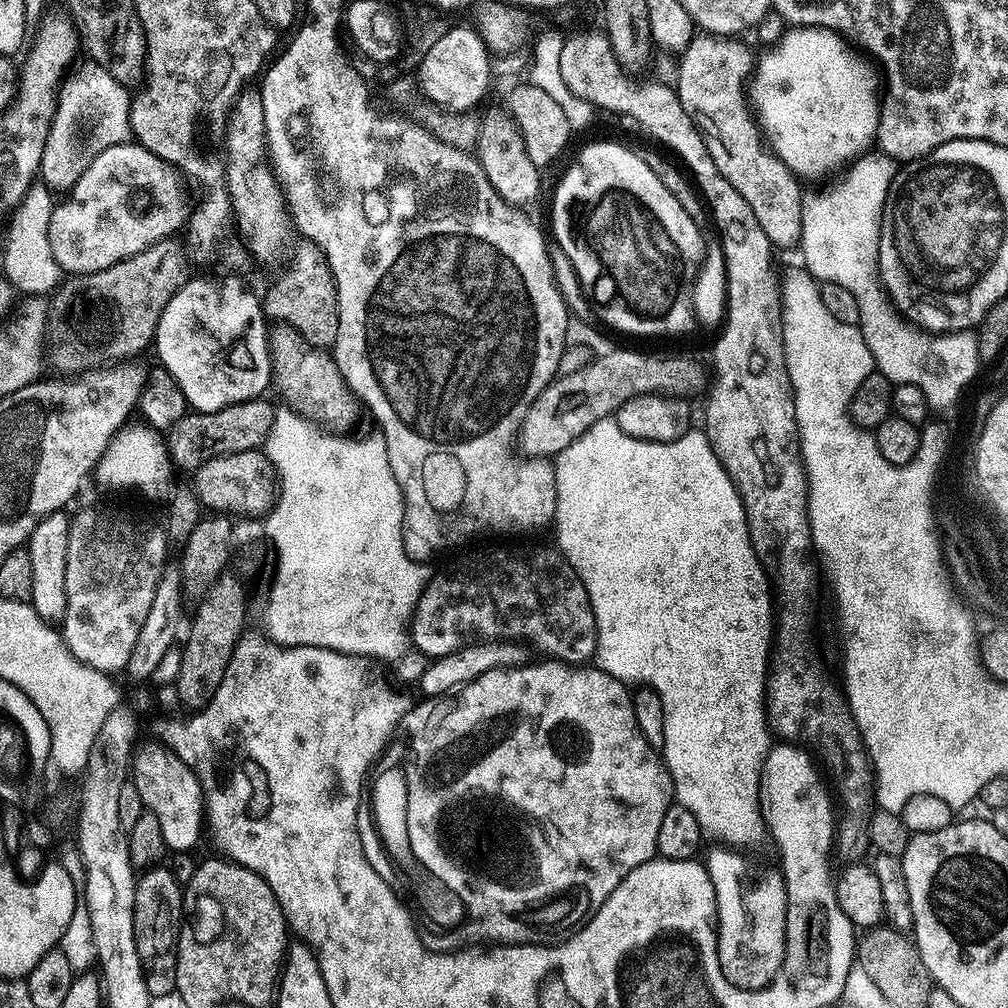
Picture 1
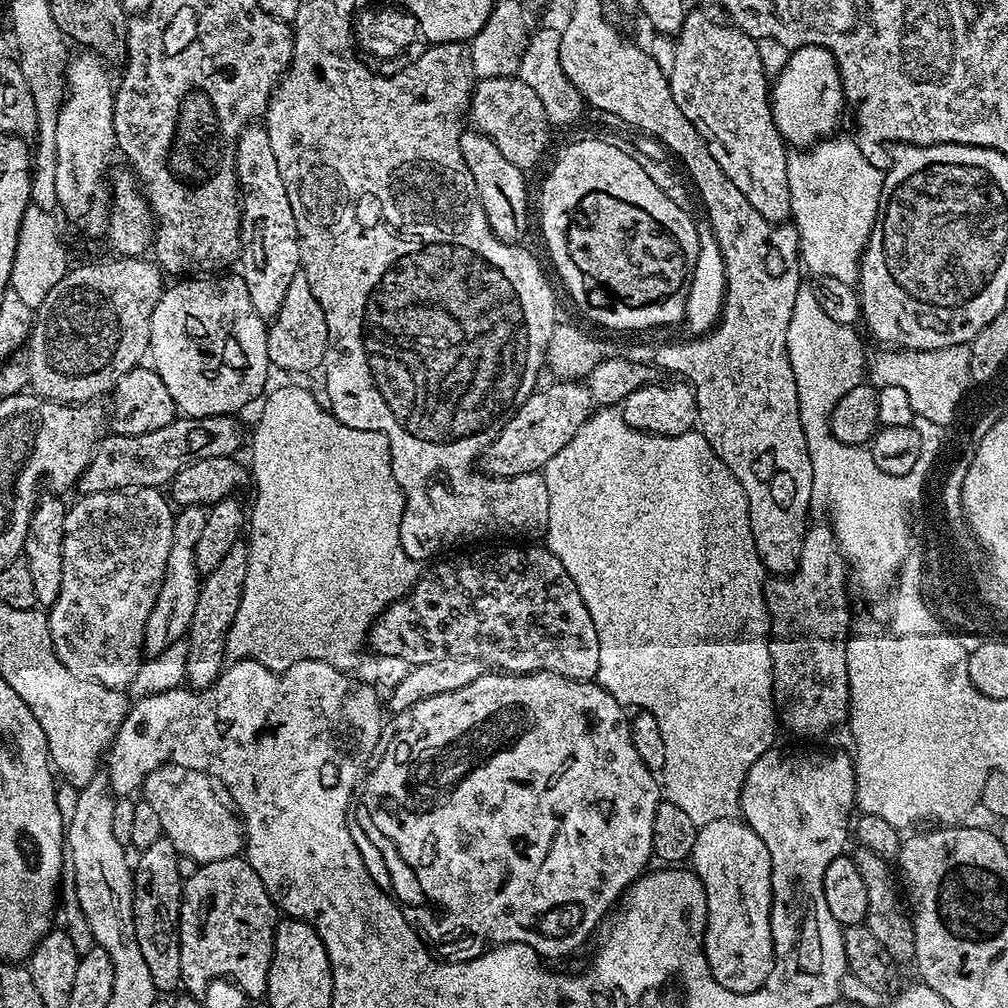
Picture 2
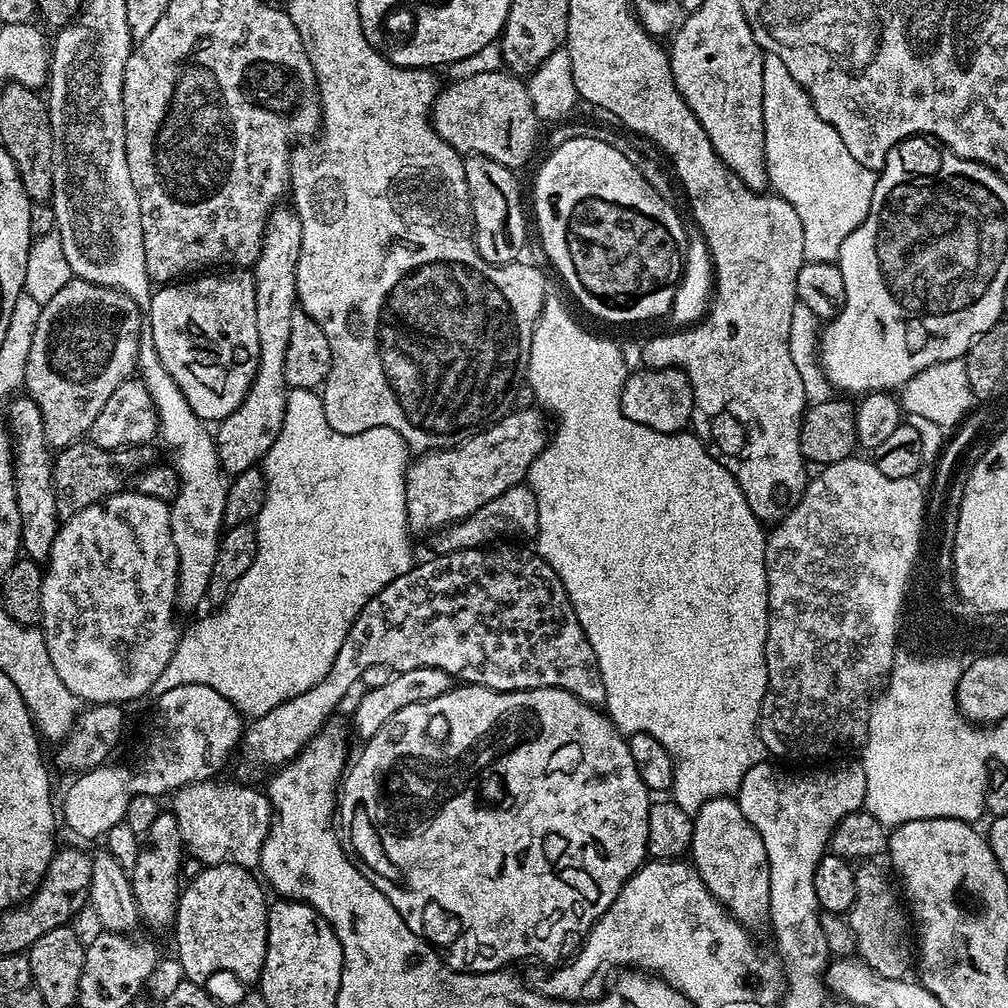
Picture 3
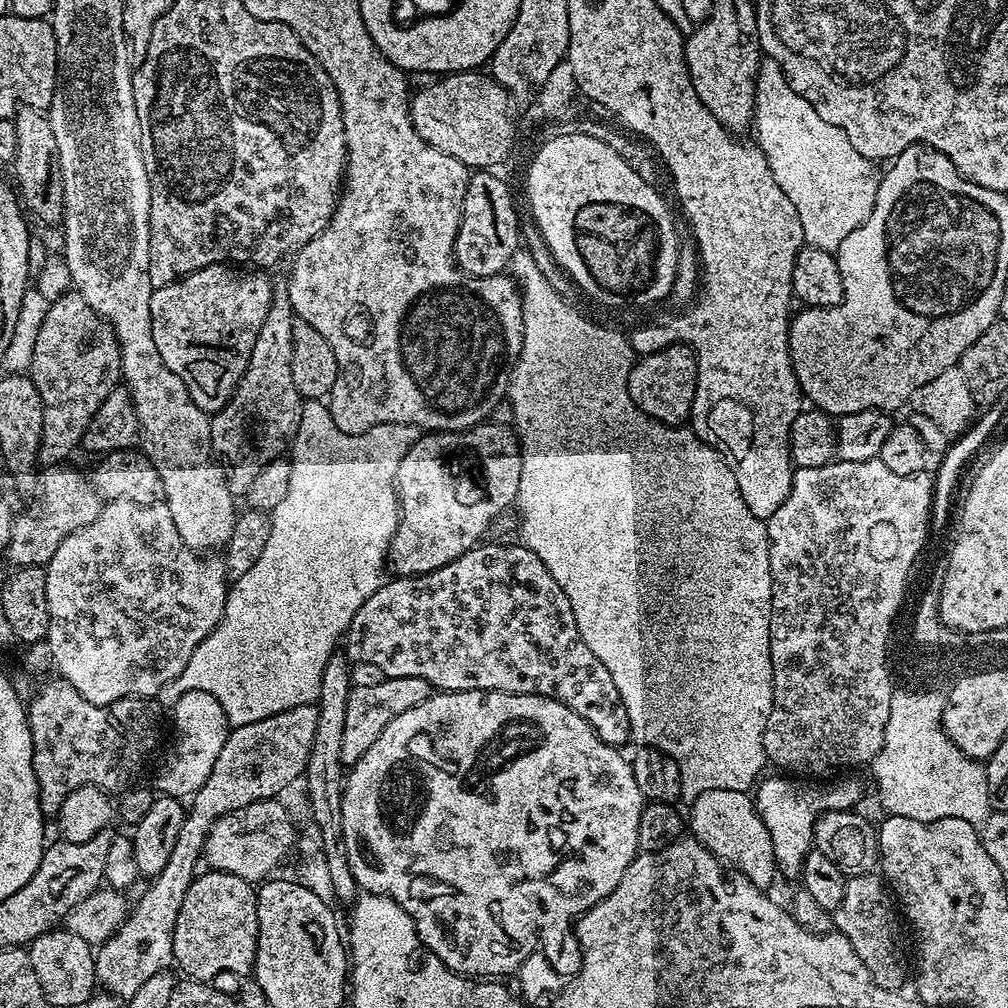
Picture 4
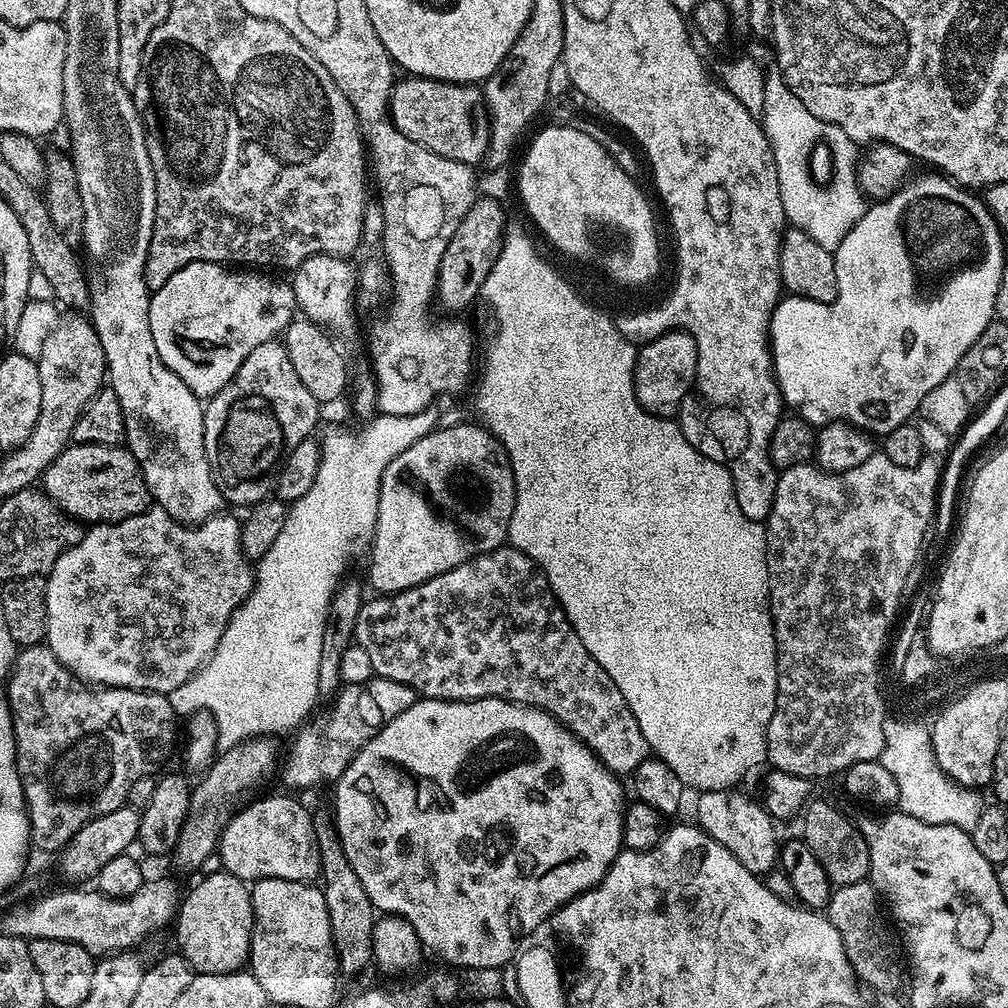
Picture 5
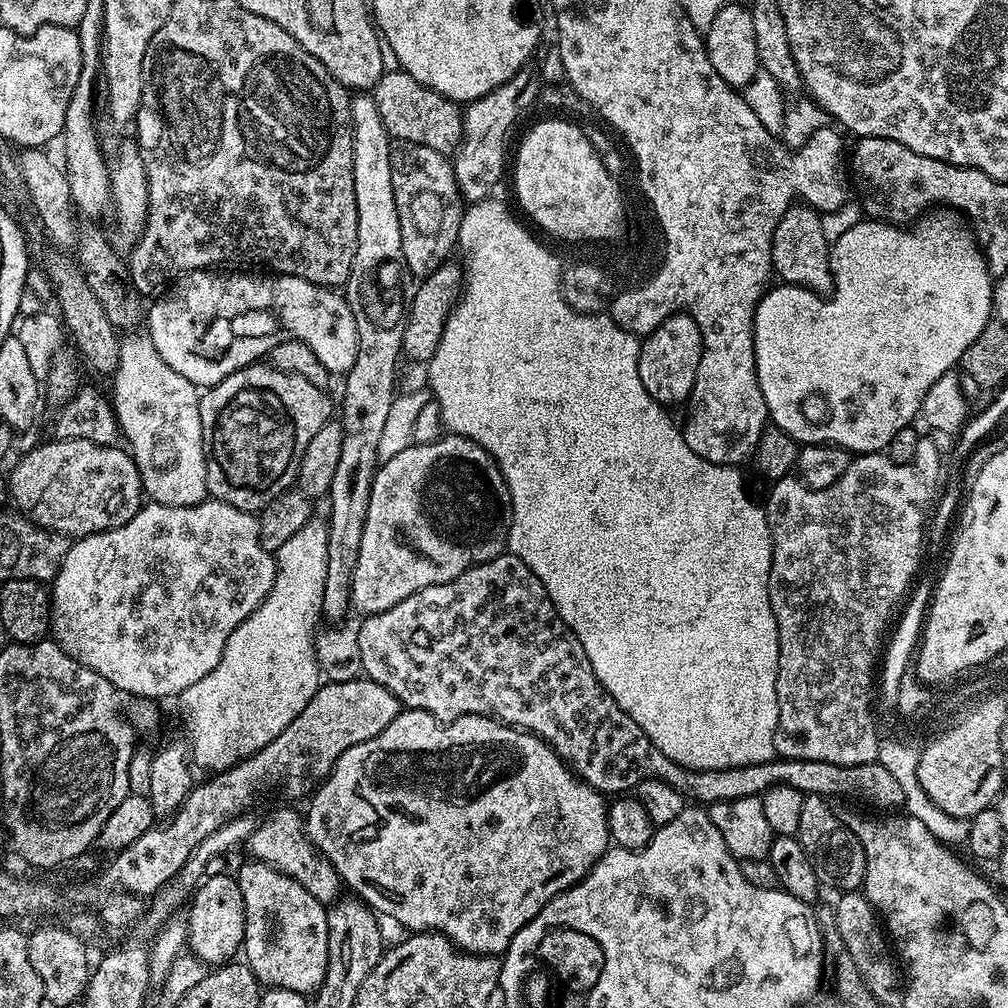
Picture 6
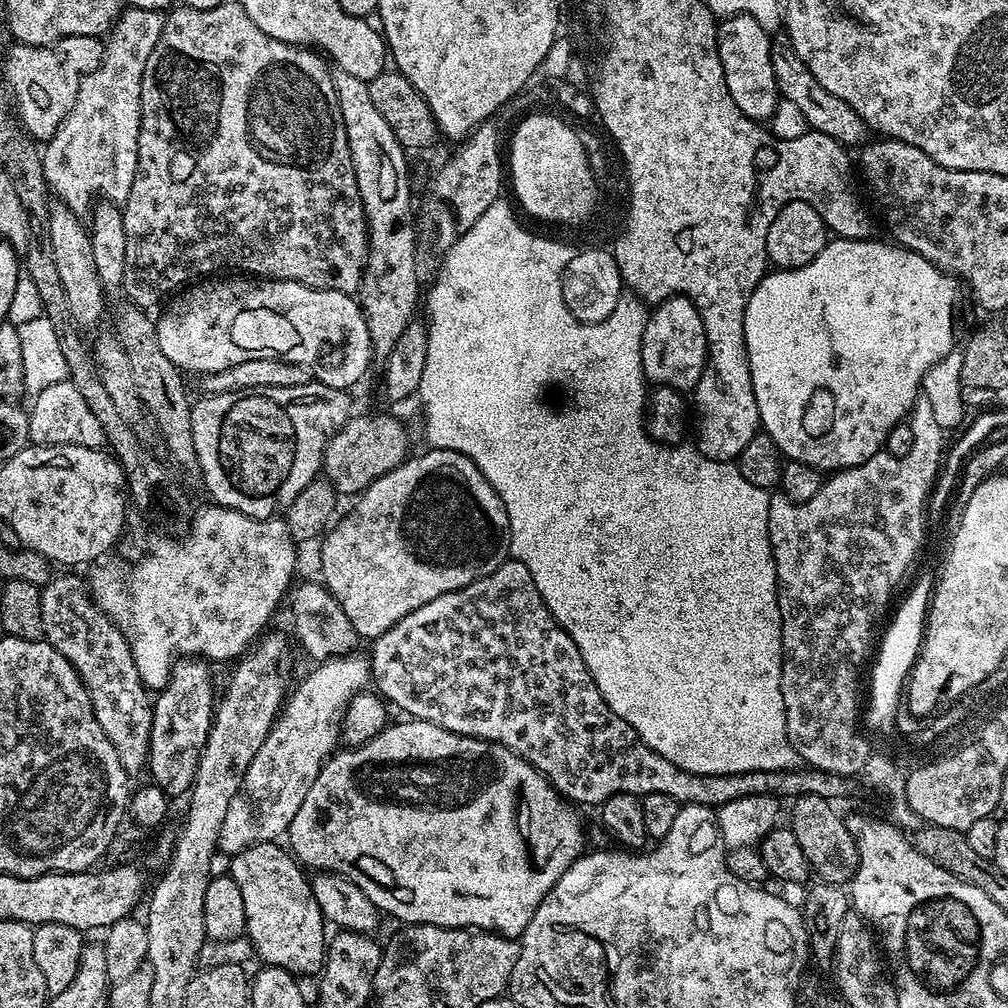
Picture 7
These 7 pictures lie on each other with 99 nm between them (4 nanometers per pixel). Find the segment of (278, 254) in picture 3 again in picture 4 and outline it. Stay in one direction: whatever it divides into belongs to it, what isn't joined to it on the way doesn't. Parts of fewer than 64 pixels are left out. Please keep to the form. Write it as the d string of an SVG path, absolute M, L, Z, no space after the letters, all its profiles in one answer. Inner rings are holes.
M273 287L272 301L266 310L266 322L262 322L262 330L258 330L258 338L254 342L250 362L238 382L236 393L229 398L224 408L211 417L212 454L219 464L221 472L224 473L224 481L232 491L233 497L240 498L248 493L250 482L254 482L254 478L258 478L262 466L281 459L289 451L292 439L296 436L298 422L302 418L304 409L304 400L300 391L294 386L294 374L290 374L292 331L297 322L297 317L292 311L287 287Z

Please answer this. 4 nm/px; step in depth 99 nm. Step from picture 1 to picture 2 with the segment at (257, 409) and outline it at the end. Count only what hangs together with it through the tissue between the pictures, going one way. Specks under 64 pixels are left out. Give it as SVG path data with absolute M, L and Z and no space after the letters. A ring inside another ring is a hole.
M196 414L191 418L177 418L170 422L170 426L162 426L162 430L150 430L150 434L137 436L118 436L108 434L97 444L92 452L86 470L80 475L78 481L79 491L85 496L95 492L123 492L138 488L163 489L171 485L172 479L186 466L206 458L222 458L223 456L235 457L240 447L245 447L246 432L240 429L237 417L232 414Z

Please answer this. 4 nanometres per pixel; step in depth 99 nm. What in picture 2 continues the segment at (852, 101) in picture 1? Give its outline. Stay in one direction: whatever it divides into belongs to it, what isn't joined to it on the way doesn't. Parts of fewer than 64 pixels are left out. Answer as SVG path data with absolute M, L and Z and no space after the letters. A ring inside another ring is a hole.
M818 44L795 49L784 69L774 77L770 103L777 130L793 149L807 150L821 140L829 139L840 124L840 115L846 112L844 82L840 78L836 57Z

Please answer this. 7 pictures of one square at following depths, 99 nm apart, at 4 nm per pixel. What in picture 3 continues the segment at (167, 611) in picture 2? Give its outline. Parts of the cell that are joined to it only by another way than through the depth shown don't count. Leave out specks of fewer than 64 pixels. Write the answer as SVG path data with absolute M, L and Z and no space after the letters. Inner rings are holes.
M151 335L140 338L140 353L136 359L138 372L144 385L150 390L156 407L156 417L160 423L159 443L164 443L172 451L171 467L176 469L179 481L175 498L170 502L170 534L174 538L174 550L178 550L178 574L176 575L176 607L181 613L192 612L200 603L205 603L210 586L210 574L214 574L214 558L220 549L220 537L225 527L224 510L228 484L220 467L216 453L216 441L211 431L207 432L205 421L199 420L190 410L190 404L174 378L158 358ZM225 479L225 480L224 480Z

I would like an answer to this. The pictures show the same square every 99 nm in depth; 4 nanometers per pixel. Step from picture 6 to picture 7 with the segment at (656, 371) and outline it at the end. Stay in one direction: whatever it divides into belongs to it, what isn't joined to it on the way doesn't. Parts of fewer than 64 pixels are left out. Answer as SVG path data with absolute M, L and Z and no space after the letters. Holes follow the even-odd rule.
M672 296L649 311L642 334L642 370L645 381L677 390L695 389L707 360L706 330L692 300L686 296Z

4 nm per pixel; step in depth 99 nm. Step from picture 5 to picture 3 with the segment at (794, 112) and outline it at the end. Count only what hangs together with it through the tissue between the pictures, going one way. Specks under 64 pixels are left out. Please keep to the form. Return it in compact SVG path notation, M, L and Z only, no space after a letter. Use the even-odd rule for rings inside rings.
M765 55L762 62L762 118L764 119L764 149L771 191L781 196L802 218L804 259L831 264L839 261L842 242L859 224L863 224L874 198L877 173L870 171L858 158L846 150L846 142L838 138L838 130L816 113L812 100L802 85L794 82L786 62L777 56Z

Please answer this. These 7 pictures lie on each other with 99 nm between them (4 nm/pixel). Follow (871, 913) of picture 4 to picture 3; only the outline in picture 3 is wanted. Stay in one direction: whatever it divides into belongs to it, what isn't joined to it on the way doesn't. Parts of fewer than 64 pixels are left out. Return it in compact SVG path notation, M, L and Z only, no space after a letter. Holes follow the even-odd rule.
M864 862L856 868L854 886L854 906L846 913L846 923L852 931L859 959L869 964L882 978L905 979L911 973L908 971L911 968L913 971L914 968L914 932L910 927L910 916L905 905L902 900L900 905L887 874L876 862Z

